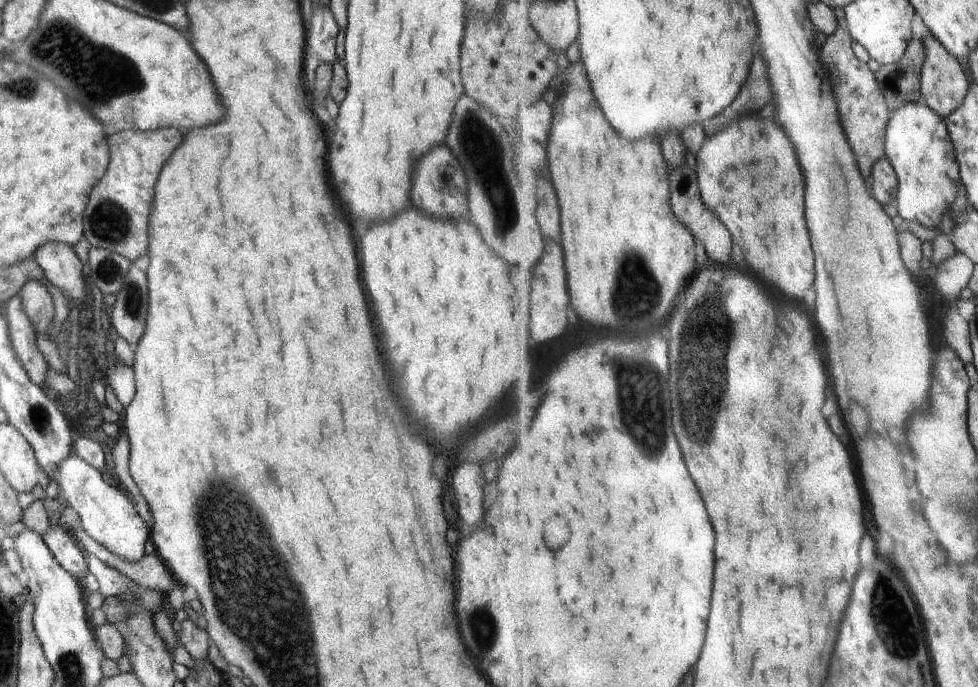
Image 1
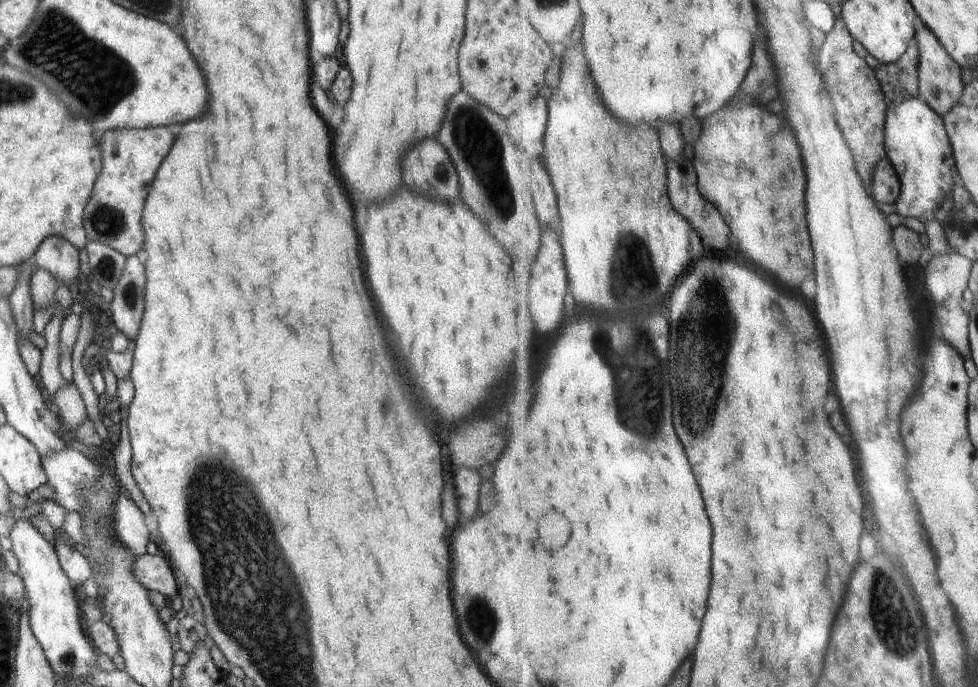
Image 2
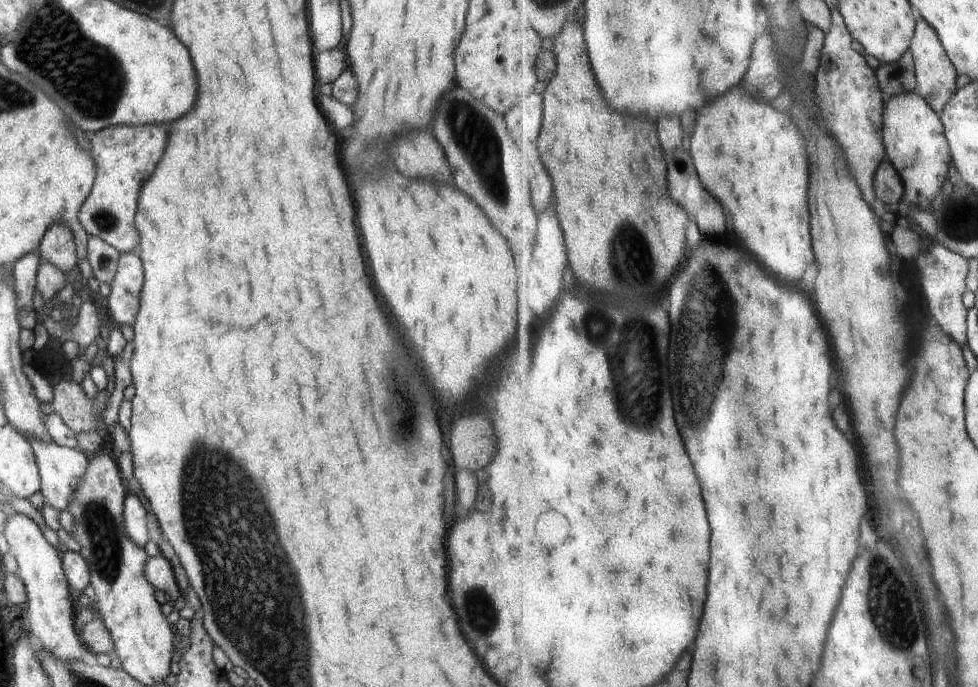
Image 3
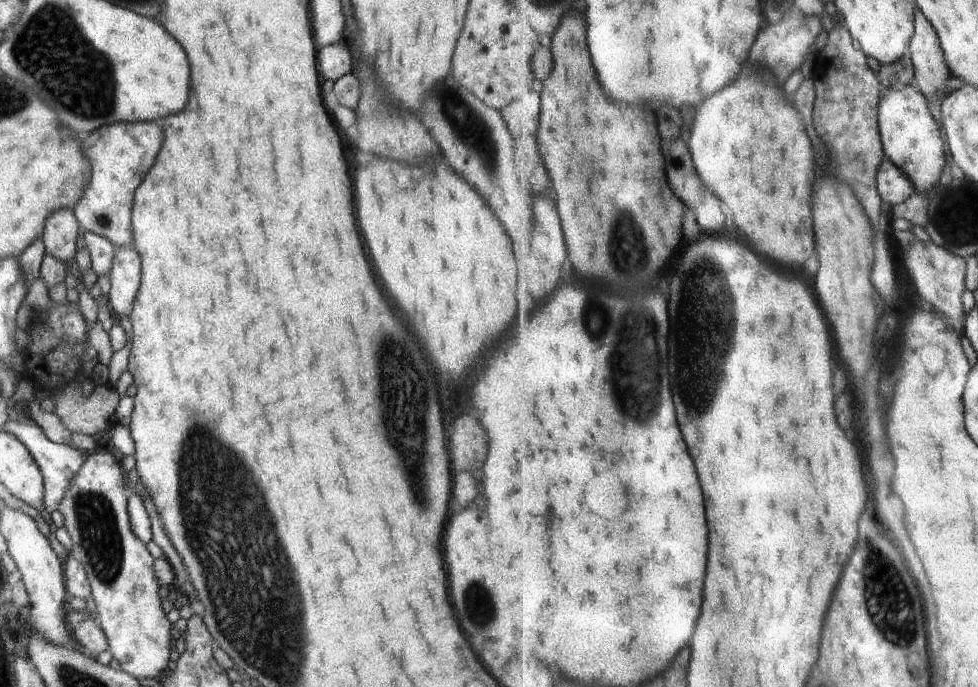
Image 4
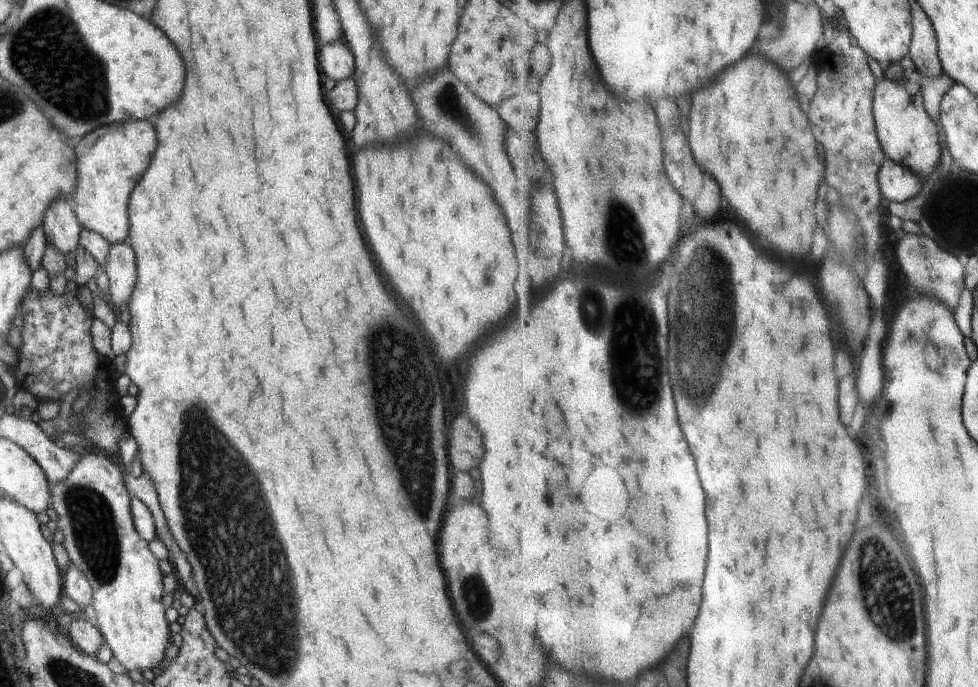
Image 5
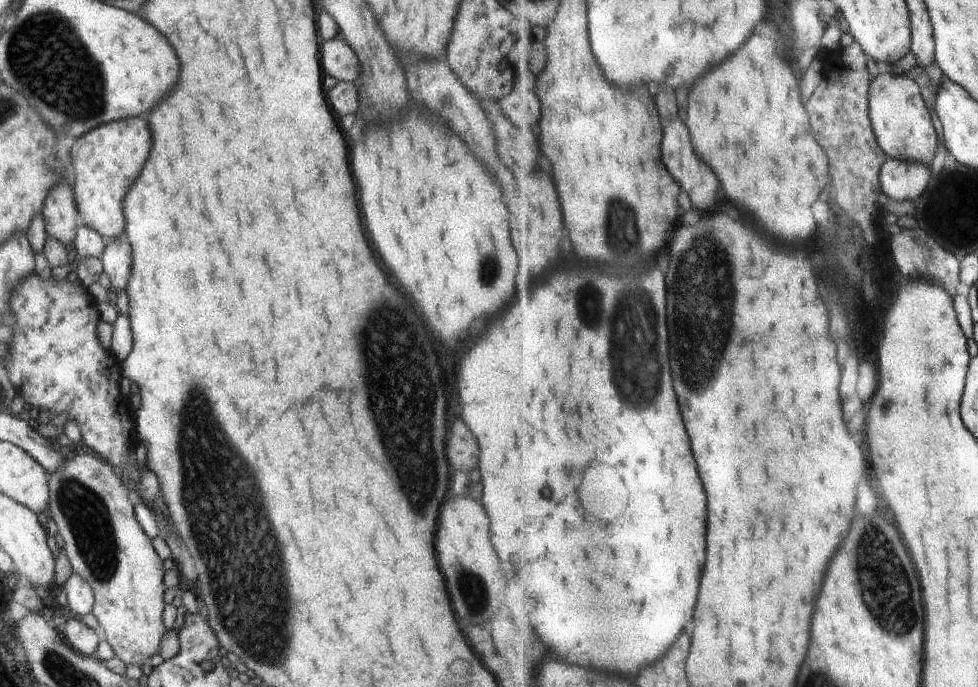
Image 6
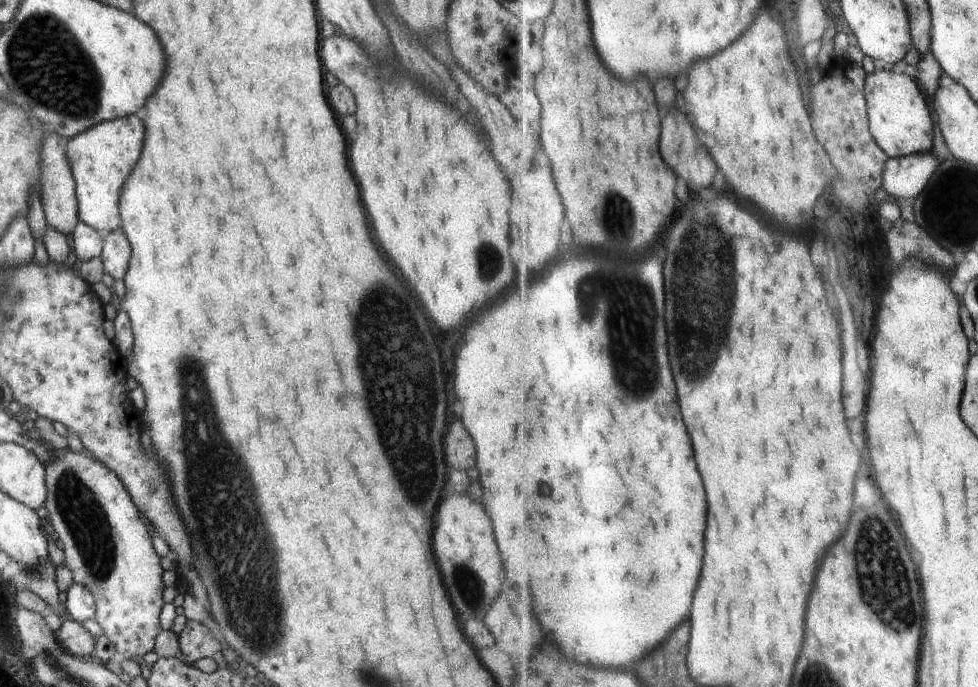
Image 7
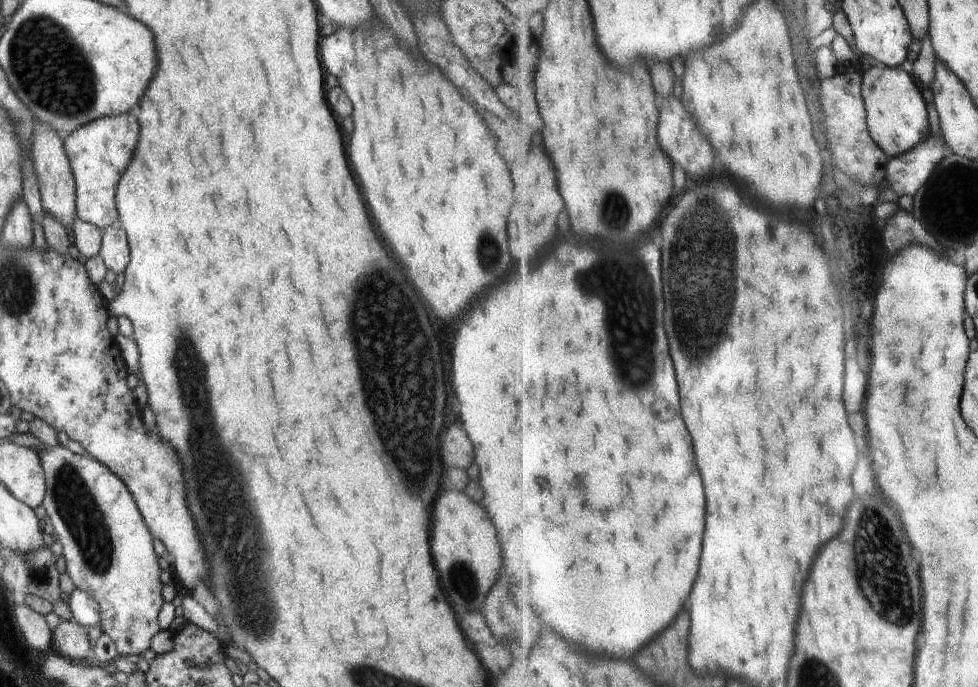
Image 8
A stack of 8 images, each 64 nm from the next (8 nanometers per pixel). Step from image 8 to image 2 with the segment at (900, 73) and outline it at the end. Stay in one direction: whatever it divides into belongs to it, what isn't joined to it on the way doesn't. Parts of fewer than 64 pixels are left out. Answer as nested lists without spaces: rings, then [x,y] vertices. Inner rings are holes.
[[[911,97],[896,106],[889,104],[886,146],[888,158],[902,180],[900,214],[924,218],[924,212],[938,208],[946,196],[956,188],[956,178],[961,176],[947,130],[947,124],[935,109],[920,97]]]

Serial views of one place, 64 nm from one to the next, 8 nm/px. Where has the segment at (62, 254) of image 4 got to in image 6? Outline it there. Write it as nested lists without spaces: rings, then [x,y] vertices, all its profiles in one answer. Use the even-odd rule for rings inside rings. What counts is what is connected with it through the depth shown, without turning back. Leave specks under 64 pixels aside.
[[[66,177],[47,196],[41,217],[45,224],[47,236],[69,248],[76,236],[80,218],[75,205],[73,190],[66,181]]]

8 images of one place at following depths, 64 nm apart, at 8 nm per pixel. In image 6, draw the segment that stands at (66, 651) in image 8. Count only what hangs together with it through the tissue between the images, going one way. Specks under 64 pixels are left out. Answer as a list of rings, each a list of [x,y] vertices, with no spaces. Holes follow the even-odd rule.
[[[82,618],[67,620],[59,632],[68,646],[77,653],[89,657],[96,654],[97,646],[102,637],[99,631],[94,631],[88,627]]]

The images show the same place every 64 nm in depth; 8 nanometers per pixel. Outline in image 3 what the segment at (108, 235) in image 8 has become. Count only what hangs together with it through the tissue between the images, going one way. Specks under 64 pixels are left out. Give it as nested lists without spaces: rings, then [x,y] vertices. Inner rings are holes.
[[[119,252],[108,308],[120,326],[134,326],[140,307],[140,292],[144,284],[142,262],[133,252]]]

